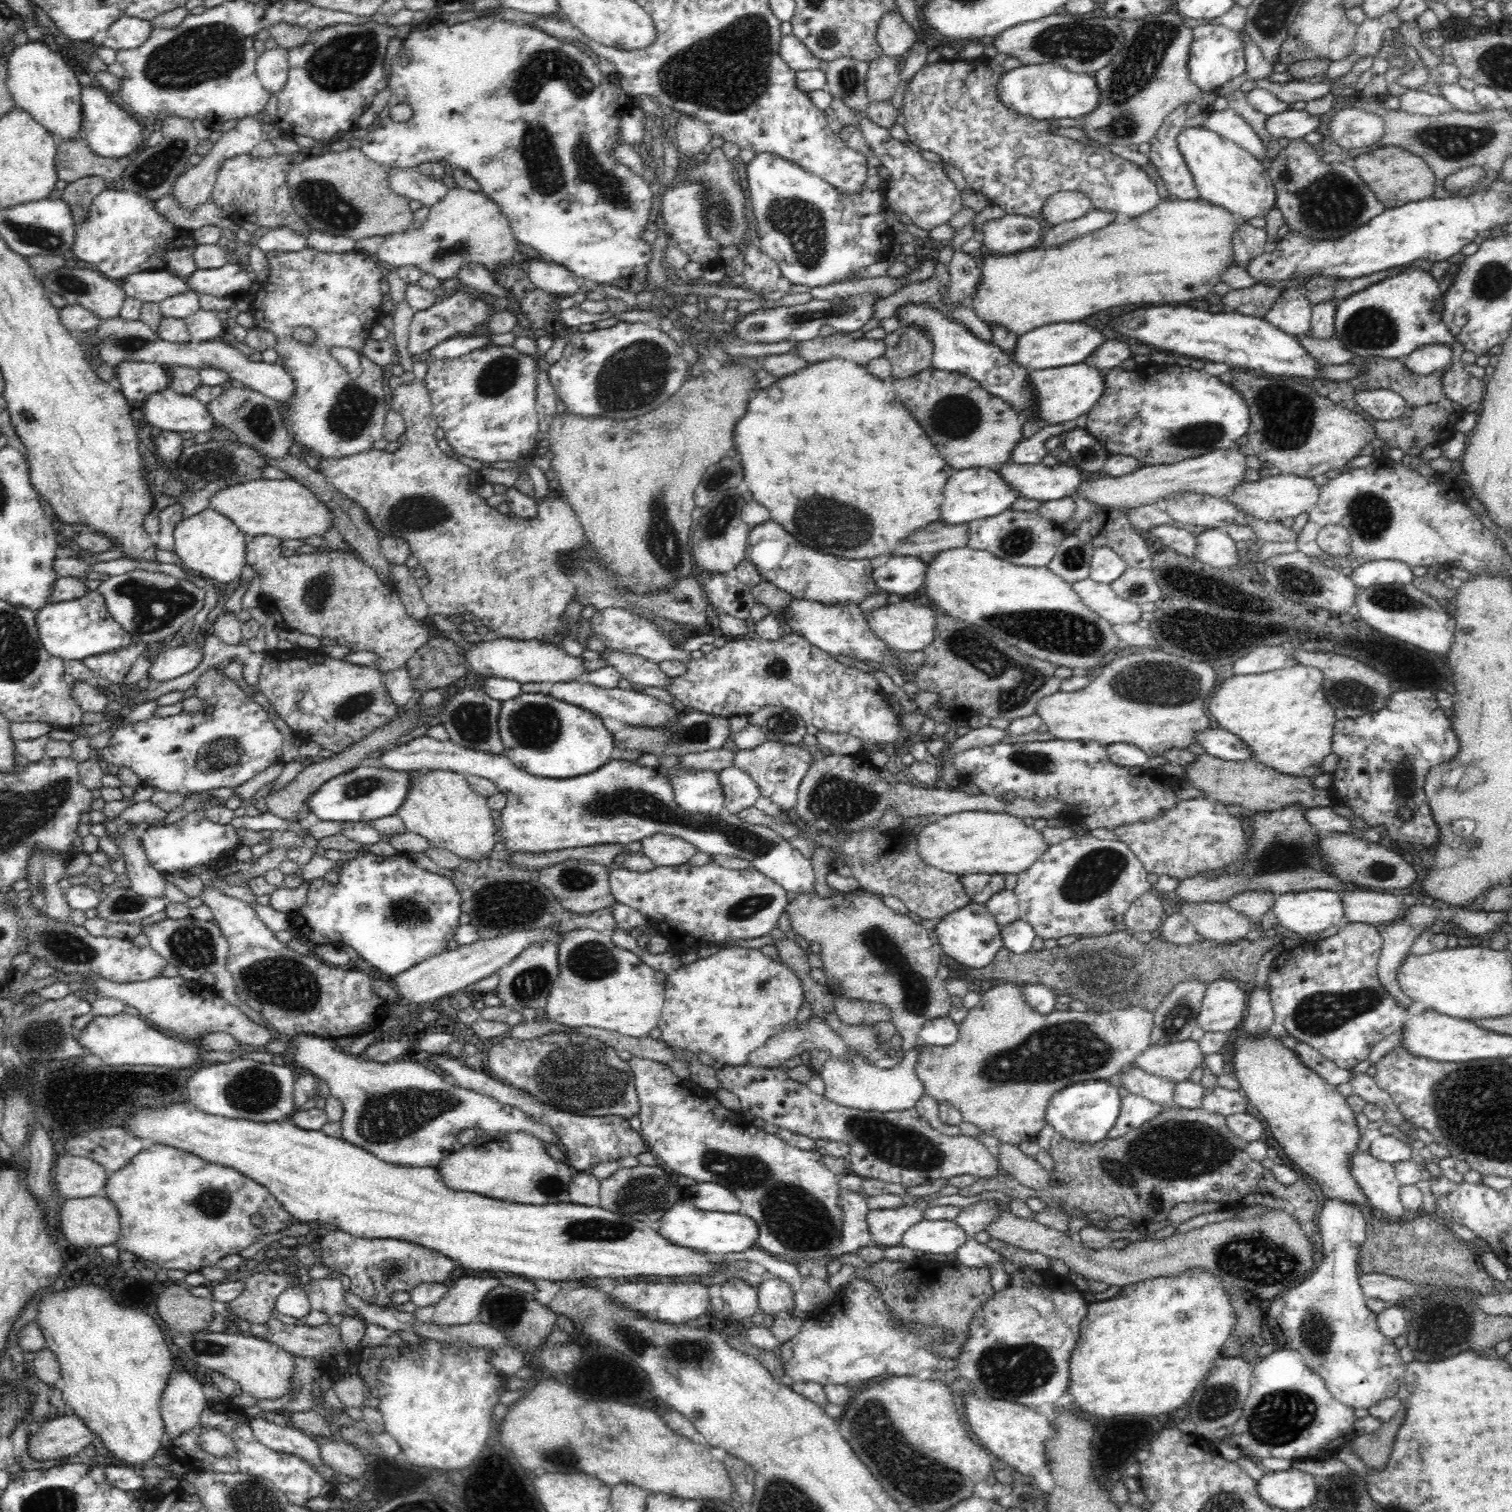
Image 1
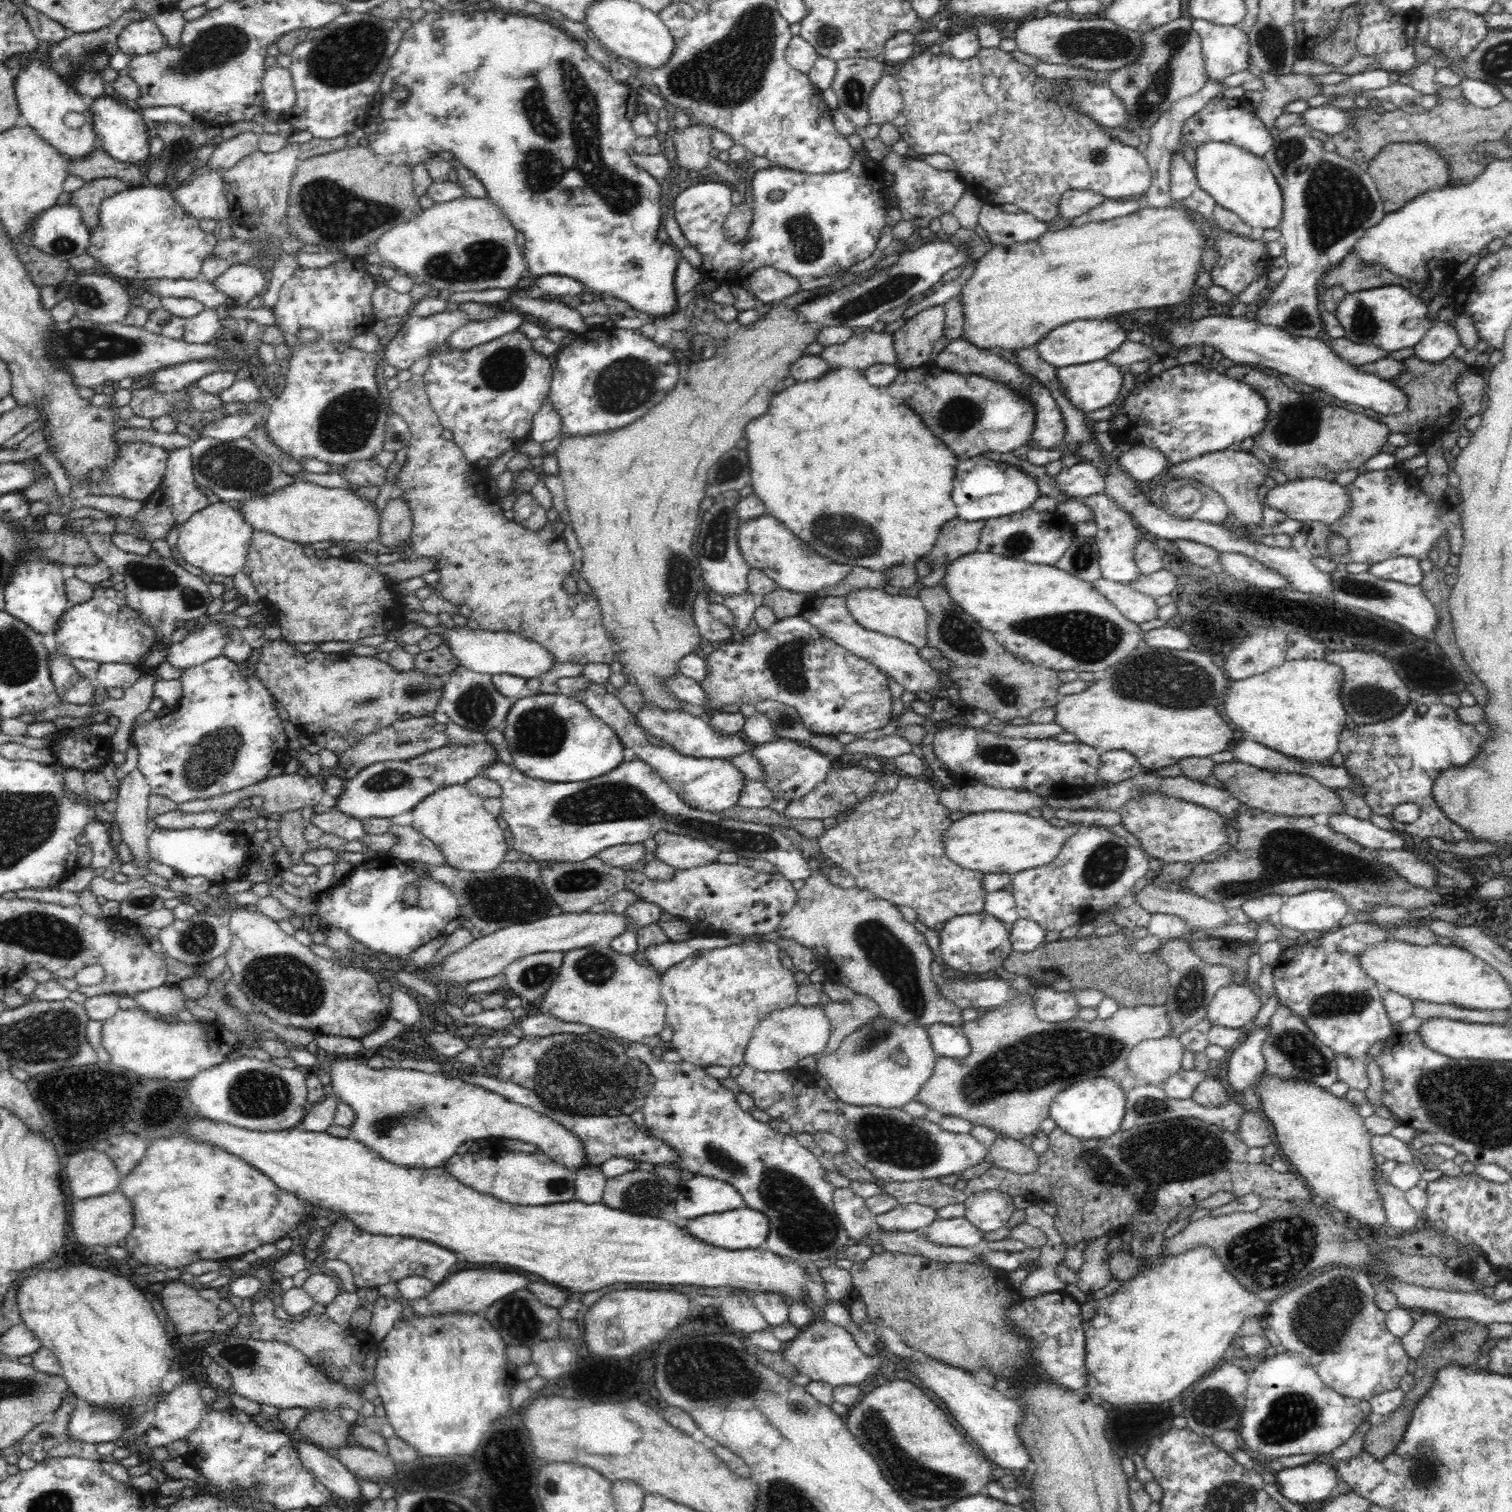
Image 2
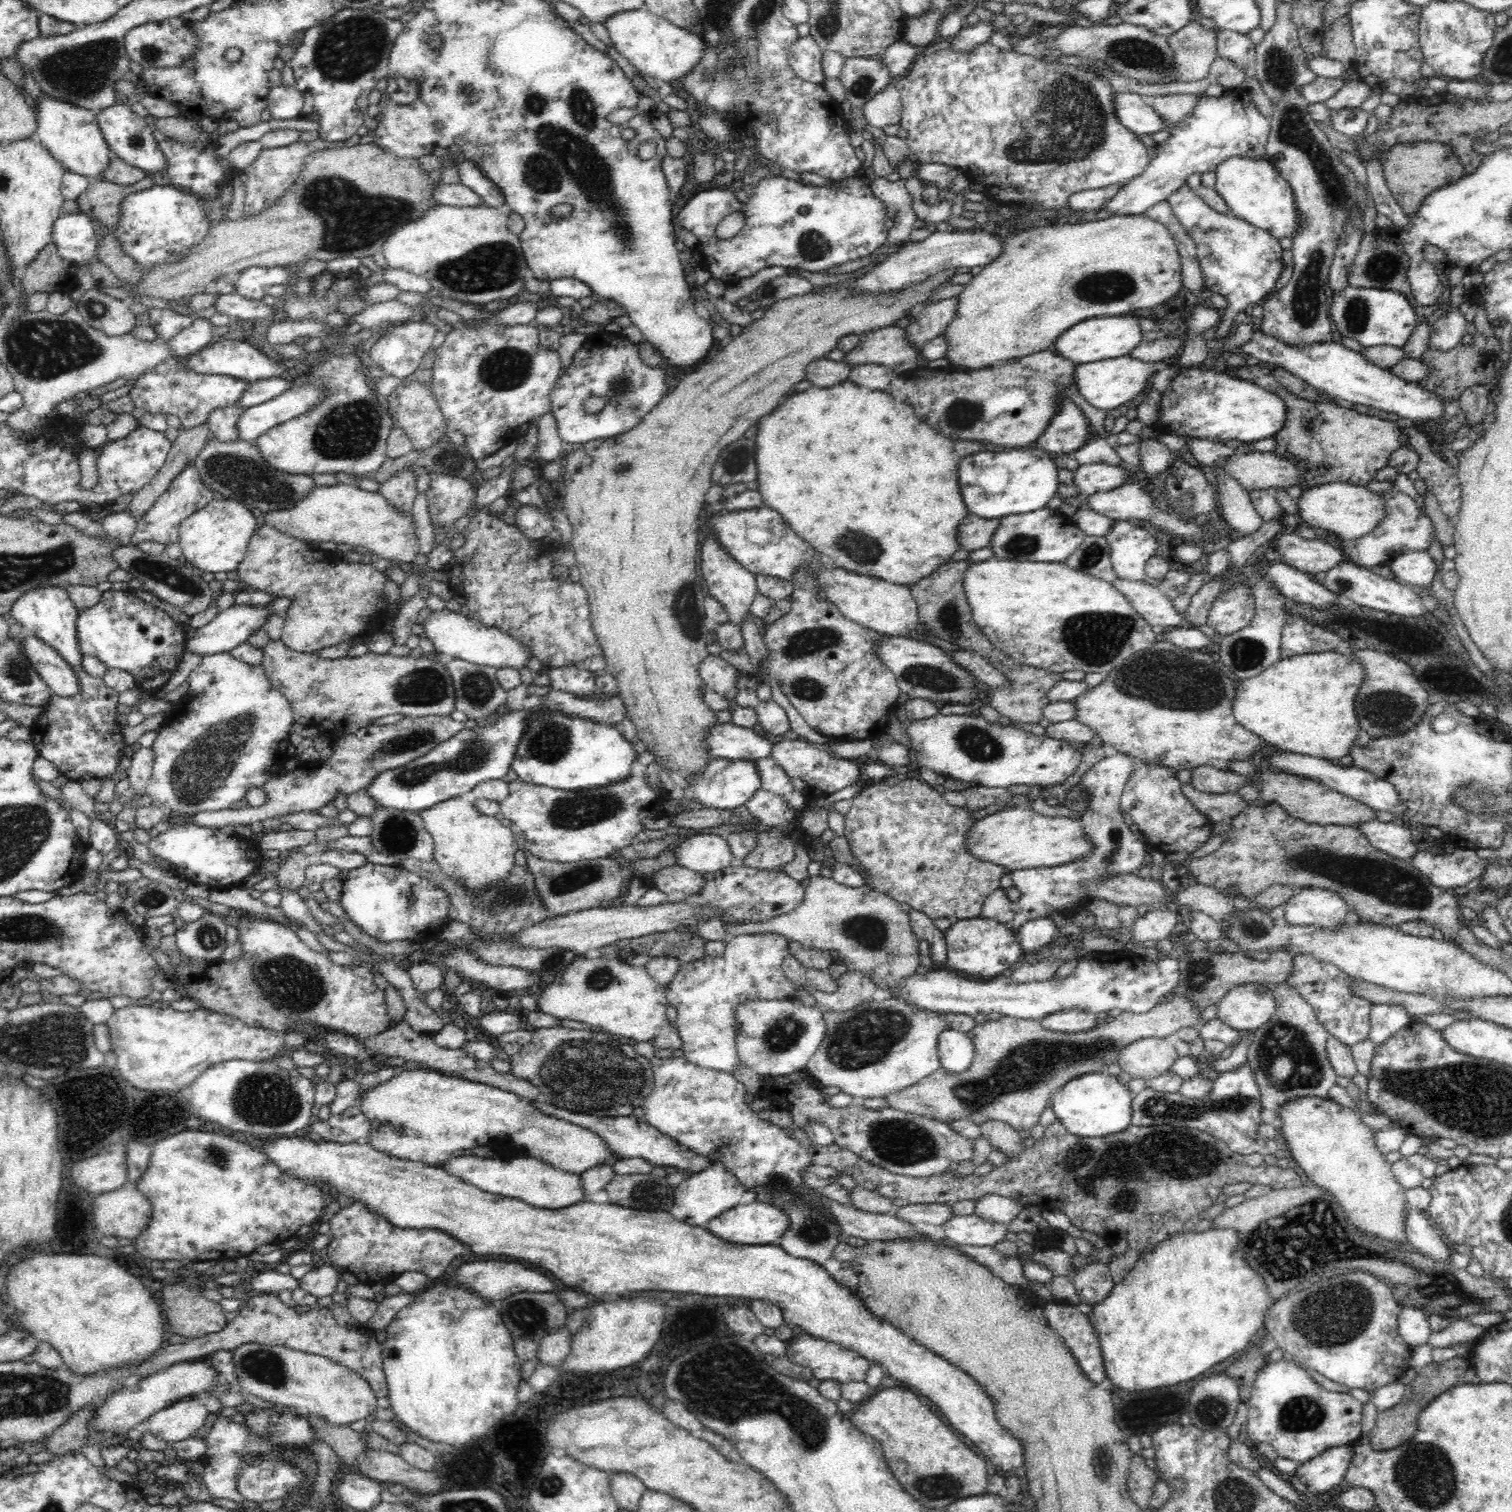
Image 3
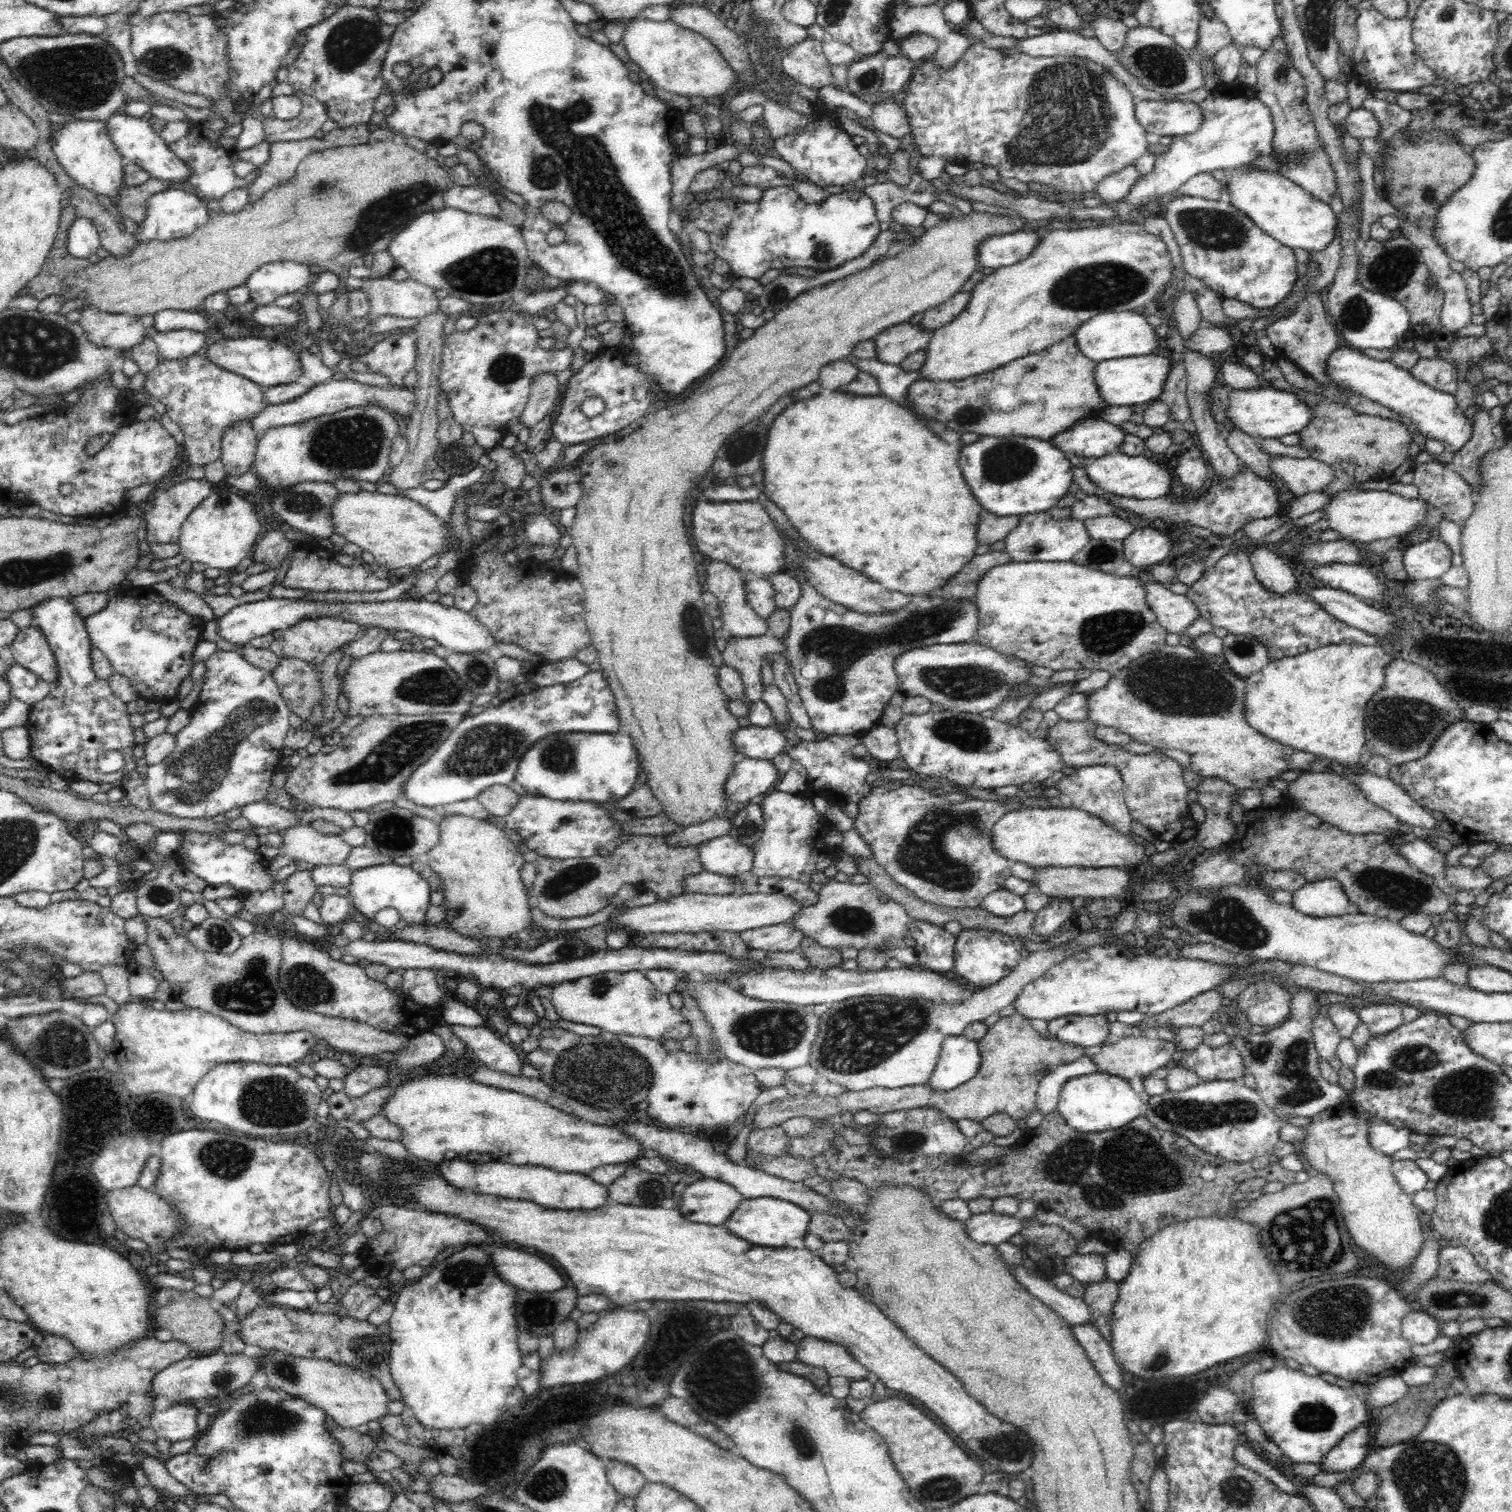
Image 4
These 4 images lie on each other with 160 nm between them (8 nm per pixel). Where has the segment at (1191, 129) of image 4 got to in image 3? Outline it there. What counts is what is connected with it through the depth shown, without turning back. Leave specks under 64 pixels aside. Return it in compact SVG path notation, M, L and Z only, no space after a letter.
M1116 93L1113 97L1118 122L1128 131L1153 136L1168 129L1166 121L1158 117L1145 97L1131 93Z

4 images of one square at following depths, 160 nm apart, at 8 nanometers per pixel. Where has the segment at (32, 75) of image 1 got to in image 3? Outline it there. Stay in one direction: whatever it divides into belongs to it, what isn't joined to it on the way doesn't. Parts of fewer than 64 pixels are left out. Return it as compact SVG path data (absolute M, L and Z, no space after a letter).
M42 94L36 102L35 113L38 128L31 139L46 147L70 173L87 177L91 182L99 181L110 166L112 153L104 135L99 130L94 112L72 106L70 102L59 102Z

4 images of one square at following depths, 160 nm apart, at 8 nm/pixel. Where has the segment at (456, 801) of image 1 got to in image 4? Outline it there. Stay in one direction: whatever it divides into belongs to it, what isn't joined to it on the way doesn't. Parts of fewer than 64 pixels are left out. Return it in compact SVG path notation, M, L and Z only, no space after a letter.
M446 815L443 820L439 822L439 841L438 844L427 852L426 860L429 862L430 867L434 869L434 872L440 875L442 878L442 891L444 891L444 900L442 902L442 907L446 909L446 916L444 916L444 920L439 924L442 924L444 927L452 928L452 930L456 930L460 932L460 934L464 936L474 936L474 938L480 938L480 936L484 936L484 934L488 934L488 936L502 936L502 938L506 938L506 942L510 942L510 938L512 936L516 936L516 932L520 932L520 930L524 930L528 924L530 924L530 910L528 910L528 897L526 895L526 890L524 890L524 884L520 882L520 866L523 866L528 859L529 855L522 849L519 848L517 839L514 837L510 837L504 830L498 829L494 823L491 824L488 821L484 821L482 819L477 819L474 817L467 817L462 815Z

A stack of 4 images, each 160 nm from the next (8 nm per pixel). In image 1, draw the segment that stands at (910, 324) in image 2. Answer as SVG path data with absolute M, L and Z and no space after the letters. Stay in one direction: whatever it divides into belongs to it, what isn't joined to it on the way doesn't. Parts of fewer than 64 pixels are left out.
M902 325L883 339L887 346L883 355L891 362L892 380L906 379L932 367L933 344L921 327Z

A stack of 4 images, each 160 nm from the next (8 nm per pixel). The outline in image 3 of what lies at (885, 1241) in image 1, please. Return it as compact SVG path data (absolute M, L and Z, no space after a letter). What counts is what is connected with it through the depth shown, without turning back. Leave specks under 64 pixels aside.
M910 1204L897 1207L895 1216L912 1224L941 1226L953 1217L948 1204Z

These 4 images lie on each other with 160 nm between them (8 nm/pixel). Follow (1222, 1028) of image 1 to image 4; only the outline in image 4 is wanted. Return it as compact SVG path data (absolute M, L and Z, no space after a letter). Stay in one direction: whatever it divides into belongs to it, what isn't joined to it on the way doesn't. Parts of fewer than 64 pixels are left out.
M1258 981L1257 984L1249 984L1237 996L1233 1002L1233 1007L1237 1007L1240 1012L1246 1014L1248 1020L1245 1025L1251 1026L1276 1026L1282 1024L1290 1014L1291 991L1280 987L1280 985L1270 984L1270 981Z

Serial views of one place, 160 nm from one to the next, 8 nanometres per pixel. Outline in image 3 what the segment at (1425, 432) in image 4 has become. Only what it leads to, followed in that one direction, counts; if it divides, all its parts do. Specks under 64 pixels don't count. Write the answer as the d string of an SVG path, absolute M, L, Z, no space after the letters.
M1260 329L1253 332L1252 339L1245 344L1239 346L1240 352L1243 356L1252 356L1256 360L1261 360L1265 364L1270 362L1272 367L1282 366L1292 375L1302 379L1306 384L1310 384L1314 388L1329 394L1340 400L1348 400L1353 404L1363 404L1364 406L1372 406L1384 412L1391 412L1392 414L1411 420L1414 425L1418 426L1422 422L1436 422L1442 418L1442 408L1444 400L1438 394L1434 394L1425 387L1417 383L1407 382L1392 374L1390 370L1385 367L1376 366L1368 359L1364 358L1359 352L1346 348L1342 343L1323 342L1316 345L1304 345L1298 347L1296 345L1287 345L1284 341L1264 334Z

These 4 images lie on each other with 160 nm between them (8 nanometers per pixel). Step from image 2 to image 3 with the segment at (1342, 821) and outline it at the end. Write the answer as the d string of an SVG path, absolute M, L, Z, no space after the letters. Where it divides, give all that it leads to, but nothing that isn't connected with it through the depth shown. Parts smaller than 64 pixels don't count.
M1378 819L1356 826L1369 839L1369 843L1386 854L1410 860L1416 854L1416 844L1411 839L1410 826L1396 822L1381 822Z

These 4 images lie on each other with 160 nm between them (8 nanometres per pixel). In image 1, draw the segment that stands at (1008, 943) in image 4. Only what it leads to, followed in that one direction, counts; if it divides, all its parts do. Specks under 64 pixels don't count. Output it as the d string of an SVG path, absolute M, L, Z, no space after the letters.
M972 902L963 909L946 914L934 929L942 952L954 958L956 962L972 968L982 968L992 962L994 955L1003 947L1001 925L987 911L986 904Z

